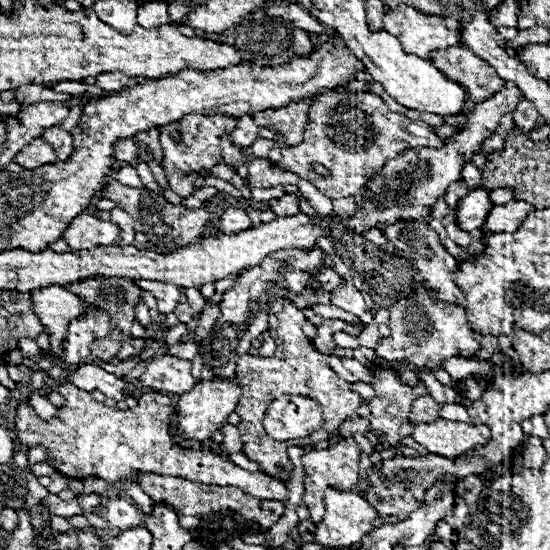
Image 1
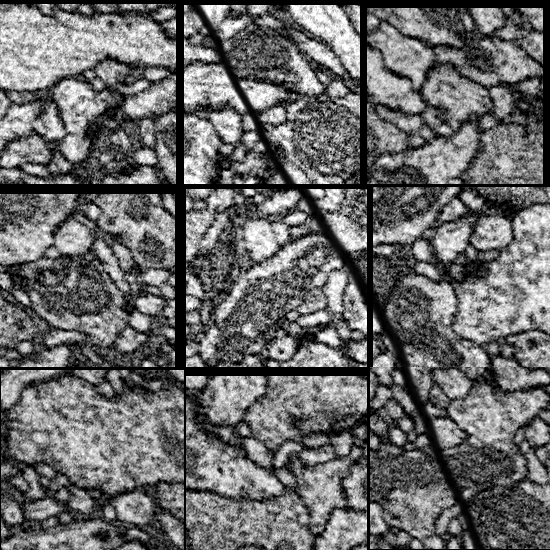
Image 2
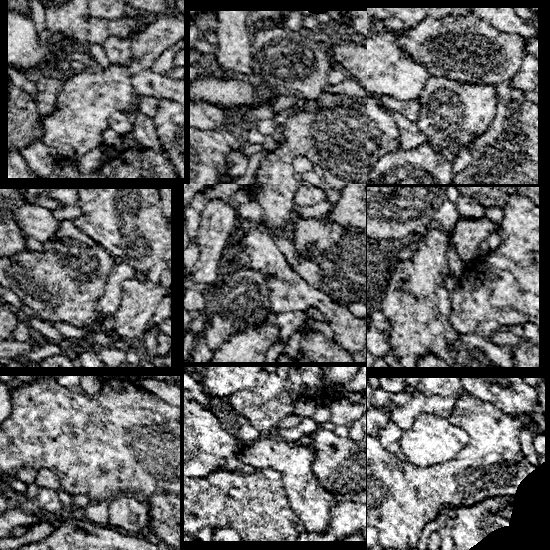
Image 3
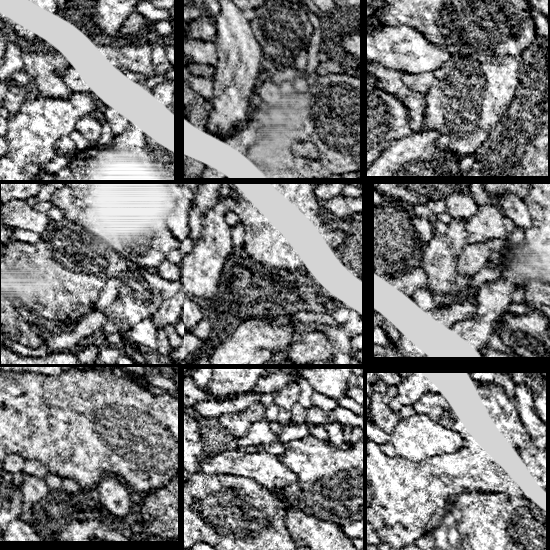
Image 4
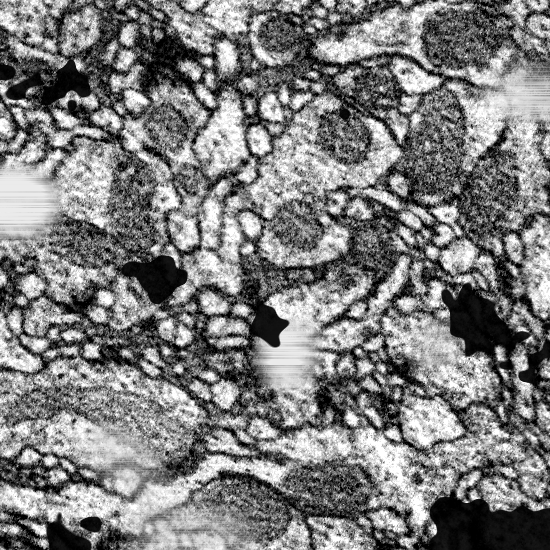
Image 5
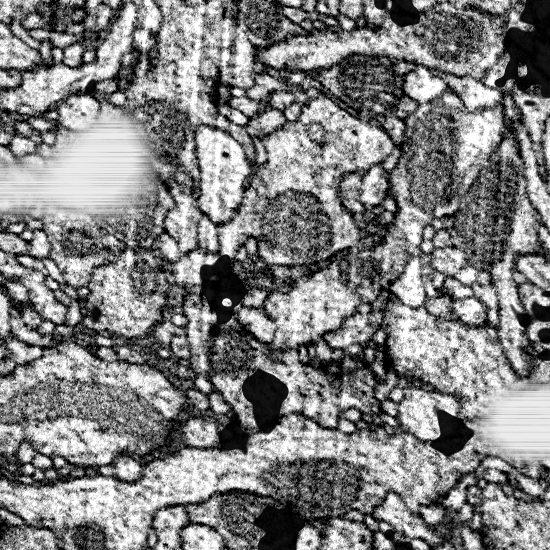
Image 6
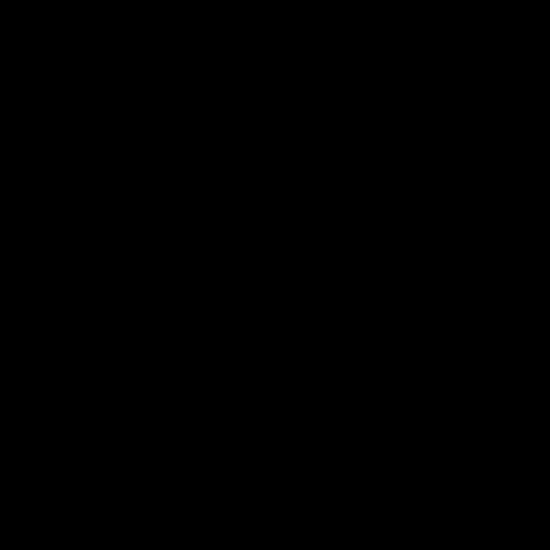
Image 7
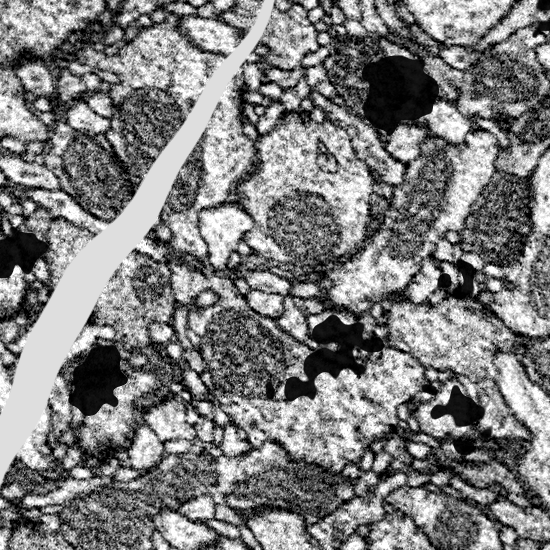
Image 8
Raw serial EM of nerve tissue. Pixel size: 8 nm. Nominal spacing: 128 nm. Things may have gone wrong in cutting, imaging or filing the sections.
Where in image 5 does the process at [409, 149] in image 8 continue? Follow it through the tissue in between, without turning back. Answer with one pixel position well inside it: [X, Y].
[358, 208]

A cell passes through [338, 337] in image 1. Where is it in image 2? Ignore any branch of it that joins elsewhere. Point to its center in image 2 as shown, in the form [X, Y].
[328, 334]

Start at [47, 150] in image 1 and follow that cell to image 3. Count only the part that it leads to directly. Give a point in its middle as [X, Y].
[17, 124]

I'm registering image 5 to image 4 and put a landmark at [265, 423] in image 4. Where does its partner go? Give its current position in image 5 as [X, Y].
[277, 412]

